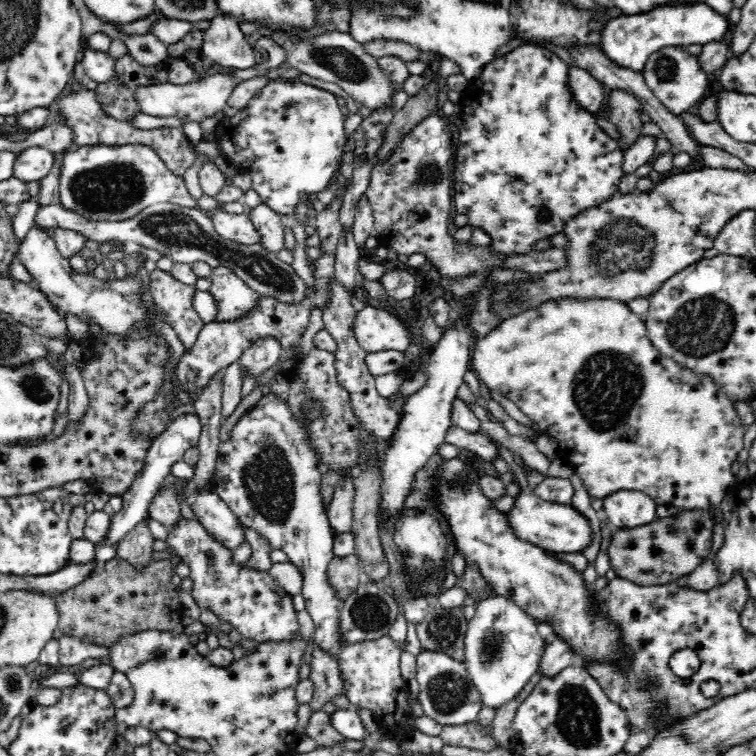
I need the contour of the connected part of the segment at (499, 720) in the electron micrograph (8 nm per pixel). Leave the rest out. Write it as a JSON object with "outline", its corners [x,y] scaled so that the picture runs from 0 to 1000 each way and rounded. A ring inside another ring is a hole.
{"outline":[[[713,884],[709,888],[709,892],[701,897],[701,902],[688,913],[688,918],[685,918],[683,923],[667,929],[664,934],[660,934],[655,939],[655,950],[651,955],[651,970],[653,970],[656,980],[659,980],[660,991],[667,991],[668,993],[675,992],[675,976],[679,974],[677,958],[680,958],[683,937],[688,933],[688,929],[701,918],[706,907],[721,893],[718,890],[720,888]]]}

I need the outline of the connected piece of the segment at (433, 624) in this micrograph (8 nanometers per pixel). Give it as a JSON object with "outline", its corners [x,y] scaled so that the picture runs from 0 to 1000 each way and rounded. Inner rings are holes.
{"outline":[[[579,800],[550,825],[552,843],[560,860],[586,862],[614,874],[614,847],[619,820],[612,803]]]}

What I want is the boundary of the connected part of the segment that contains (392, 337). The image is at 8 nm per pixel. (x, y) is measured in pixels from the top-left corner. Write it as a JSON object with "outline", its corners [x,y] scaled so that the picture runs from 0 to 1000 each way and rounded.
{"outline":[[[484,403],[478,410],[470,413],[464,431],[464,440],[468,443],[474,458],[476,458],[481,466],[534,466],[542,455],[542,439],[537,437],[537,430],[540,433],[541,427],[542,426],[532,422],[529,423],[528,417],[522,413]]]}

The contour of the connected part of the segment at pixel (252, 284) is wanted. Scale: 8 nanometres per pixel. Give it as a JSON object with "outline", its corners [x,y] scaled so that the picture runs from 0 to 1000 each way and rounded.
{"outline":[[[210,267],[190,275],[175,288],[157,292],[116,291],[79,270],[66,270],[52,275],[45,295],[61,304],[85,302],[107,310],[114,319],[139,321],[175,321],[194,329],[209,331],[213,339],[225,341],[229,349],[271,347],[286,356],[298,353],[311,360],[325,378],[340,386],[344,393],[354,393],[373,402],[399,402],[407,392],[405,373],[392,361],[386,351],[370,345],[366,335],[352,333],[344,323],[323,324],[291,316],[278,290],[259,275],[237,270]]]}

